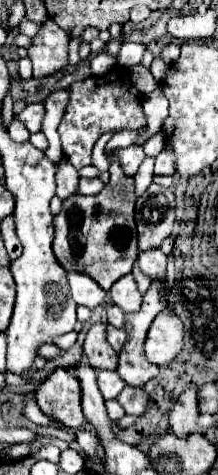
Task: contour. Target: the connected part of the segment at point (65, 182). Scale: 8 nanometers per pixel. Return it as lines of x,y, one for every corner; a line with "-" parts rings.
68,159
60,161
58,171
56,171
56,195
60,199
66,199
66,197
74,195
76,193
76,187
78,187
78,179
80,179
80,175
70,165
70,161

